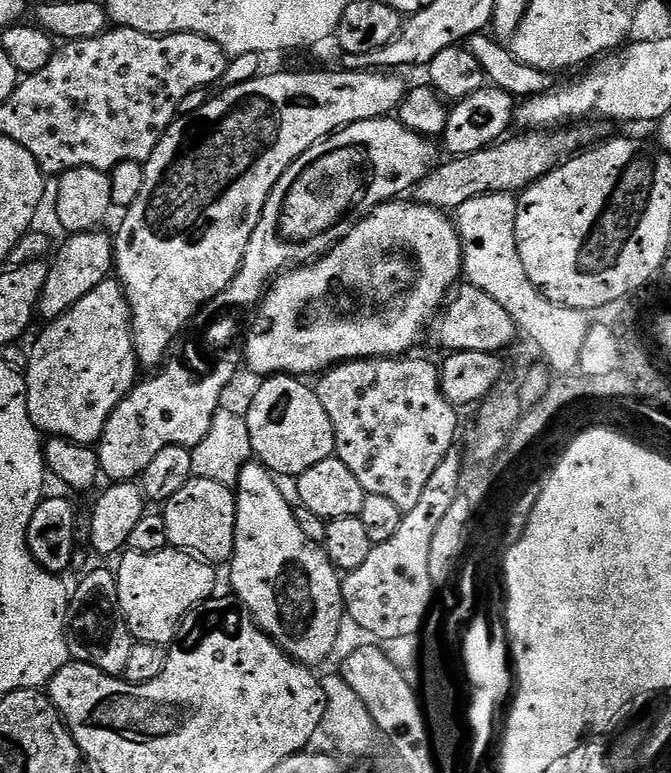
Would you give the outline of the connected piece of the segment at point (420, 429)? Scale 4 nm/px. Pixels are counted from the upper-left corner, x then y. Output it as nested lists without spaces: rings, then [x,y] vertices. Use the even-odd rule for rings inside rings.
[[[417,354],[402,356],[375,356],[365,360],[347,360],[319,373],[314,387],[322,410],[330,414],[330,426],[334,426],[335,459],[340,460],[362,482],[367,494],[379,494],[390,498],[398,510],[409,512],[422,499],[426,482],[442,458],[453,451],[456,427],[459,426],[458,409],[446,402],[440,389],[440,369],[434,363],[423,360]]]

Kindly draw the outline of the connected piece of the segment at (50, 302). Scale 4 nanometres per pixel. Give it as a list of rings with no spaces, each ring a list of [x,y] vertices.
[[[104,230],[73,232],[67,239],[57,250],[56,257],[55,252],[51,257],[46,286],[40,291],[38,312],[48,322],[66,314],[66,310],[70,310],[74,302],[86,298],[86,294],[90,294],[90,290],[98,286],[98,282],[109,279],[114,272],[114,240],[109,233],[107,236]]]

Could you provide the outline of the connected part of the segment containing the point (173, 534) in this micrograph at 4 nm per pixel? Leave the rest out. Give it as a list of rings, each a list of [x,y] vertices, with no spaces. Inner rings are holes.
[[[193,478],[174,498],[163,501],[162,508],[171,547],[191,552],[213,566],[231,561],[236,541],[236,494],[231,487],[218,481]]]

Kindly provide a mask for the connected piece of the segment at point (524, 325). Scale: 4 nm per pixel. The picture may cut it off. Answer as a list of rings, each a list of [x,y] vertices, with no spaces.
[[[491,192],[470,198],[455,209],[454,223],[464,259],[463,279],[490,294],[490,298],[514,318],[517,329],[540,347],[553,373],[576,372],[590,327],[589,313],[550,302],[550,298],[543,296],[538,286],[530,282],[530,274],[526,274],[526,266],[522,266],[516,249],[516,202],[517,197],[511,192]]]

